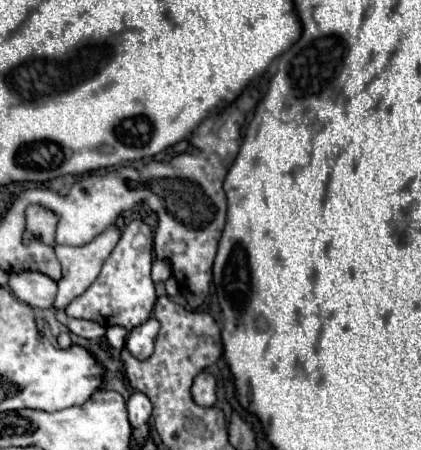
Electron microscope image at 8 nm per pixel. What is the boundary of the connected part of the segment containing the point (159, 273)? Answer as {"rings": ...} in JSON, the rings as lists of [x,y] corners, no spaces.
{"rings":[[[156,259],[156,261],[152,264],[152,280],[156,281],[166,281],[168,277],[172,275],[172,271],[170,271],[170,265],[168,265],[168,261],[160,261],[160,259]]]}

